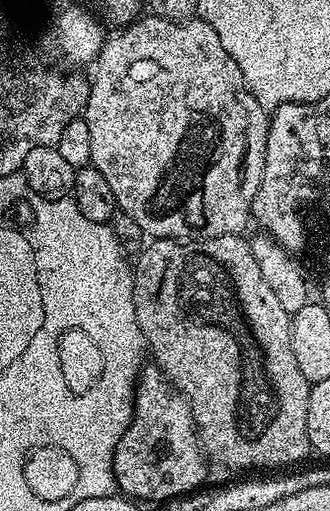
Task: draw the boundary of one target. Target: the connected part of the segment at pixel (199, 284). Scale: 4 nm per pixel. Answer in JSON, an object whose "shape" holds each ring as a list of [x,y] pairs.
{"shape":[[[237,234],[205,240],[153,239],[136,264],[134,260],[134,310],[155,367],[188,401],[203,451],[232,468],[276,468],[310,456],[306,430],[310,385],[294,358],[291,315],[282,310],[282,302],[262,278],[251,243],[244,238]]]}

